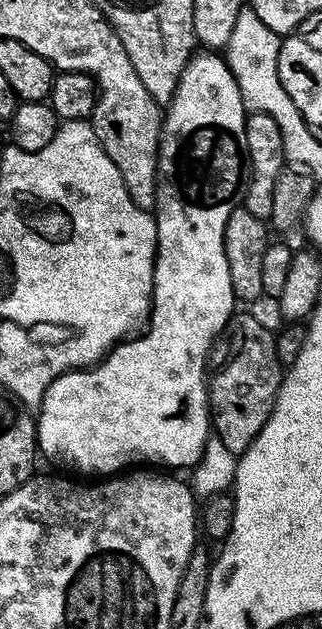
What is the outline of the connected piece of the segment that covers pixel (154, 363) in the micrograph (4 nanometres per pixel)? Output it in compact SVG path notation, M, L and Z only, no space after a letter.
M206 50L201 54L195 54L191 56L188 63L186 63L186 69L184 74L180 78L180 82L176 86L174 91L174 96L169 102L168 107L164 112L164 123L162 125L162 146L158 149L158 203L156 205L156 219L158 221L158 252L154 256L154 294L152 297L152 307L150 310L150 315L148 317L148 323L150 323L150 329L147 330L143 336L135 335L133 338L127 339L121 344L115 344L113 348L107 352L106 356L101 362L88 367L79 368L73 372L65 372L60 378L53 380L49 386L46 388L46 393L43 394L40 401L40 407L42 409L36 412L36 444L46 456L51 456L54 460L63 460L66 464L75 464L82 472L98 472L94 474L114 474L119 470L129 469L131 466L162 466L158 464L167 464L167 469L178 470L174 468L187 468L187 470L193 469L195 464L198 463L202 458L202 452L205 450L206 441L212 436L212 425L210 423L210 402L208 399L208 393L206 390L206 377L208 375L208 357L211 348L214 347L214 341L218 339L218 335L222 332L222 328L230 320L231 316L234 315L236 311L236 297L234 291L232 290L232 278L228 278L228 258L224 258L224 226L228 226L228 214L232 214L232 210L239 207L243 203L246 188L250 184L250 151L248 150L248 138L246 137L246 118L248 115L248 109L246 104L242 100L242 95L240 94L240 86L236 82L236 78L230 72L229 66L226 64L225 59L221 55L215 54L213 51Z

